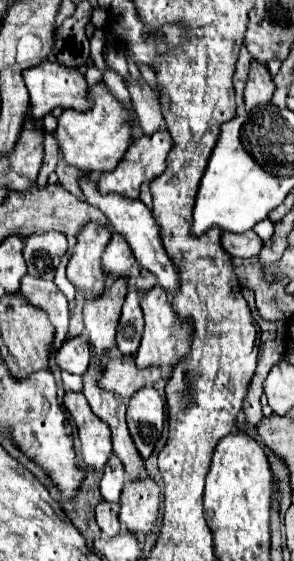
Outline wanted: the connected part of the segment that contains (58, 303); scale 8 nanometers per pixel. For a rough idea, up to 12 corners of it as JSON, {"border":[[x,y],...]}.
{"border":[[25,276],[19,292],[55,328],[51,351],[63,344],[69,304],[53,282]]}

